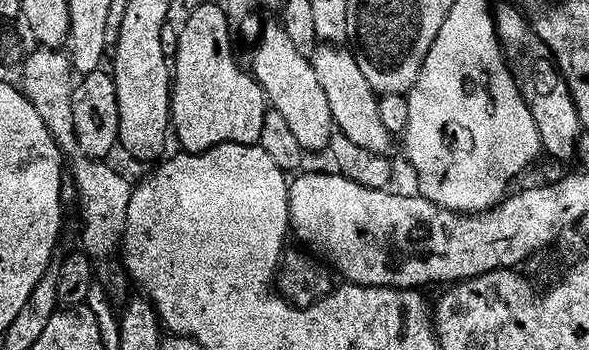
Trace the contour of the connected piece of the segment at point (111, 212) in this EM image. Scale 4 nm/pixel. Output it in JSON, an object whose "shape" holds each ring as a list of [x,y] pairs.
{"shape":[[[38,48],[25,61],[25,97],[33,104],[35,111],[39,111],[39,119],[51,131],[55,143],[61,148],[66,158],[74,157],[71,171],[77,185],[81,207],[83,209],[83,235],[81,237],[82,250],[88,255],[92,263],[94,280],[99,284],[116,309],[123,309],[129,304],[133,291],[132,278],[126,271],[122,261],[125,239],[127,210],[131,203],[134,184],[117,170],[105,165],[102,160],[87,157],[81,153],[75,135],[75,121],[73,119],[73,91],[75,88],[75,74],[64,52]]]}

